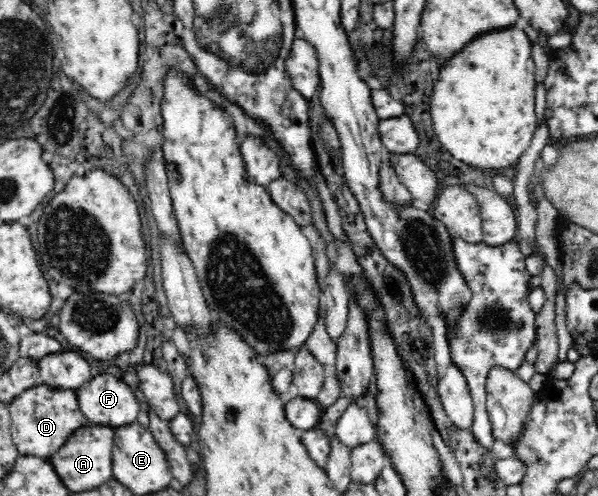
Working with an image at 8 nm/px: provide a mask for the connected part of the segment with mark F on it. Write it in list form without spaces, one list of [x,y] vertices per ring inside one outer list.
[[[94,376],[78,390],[79,408],[91,422],[122,427],[137,421],[139,403],[120,376]]]

